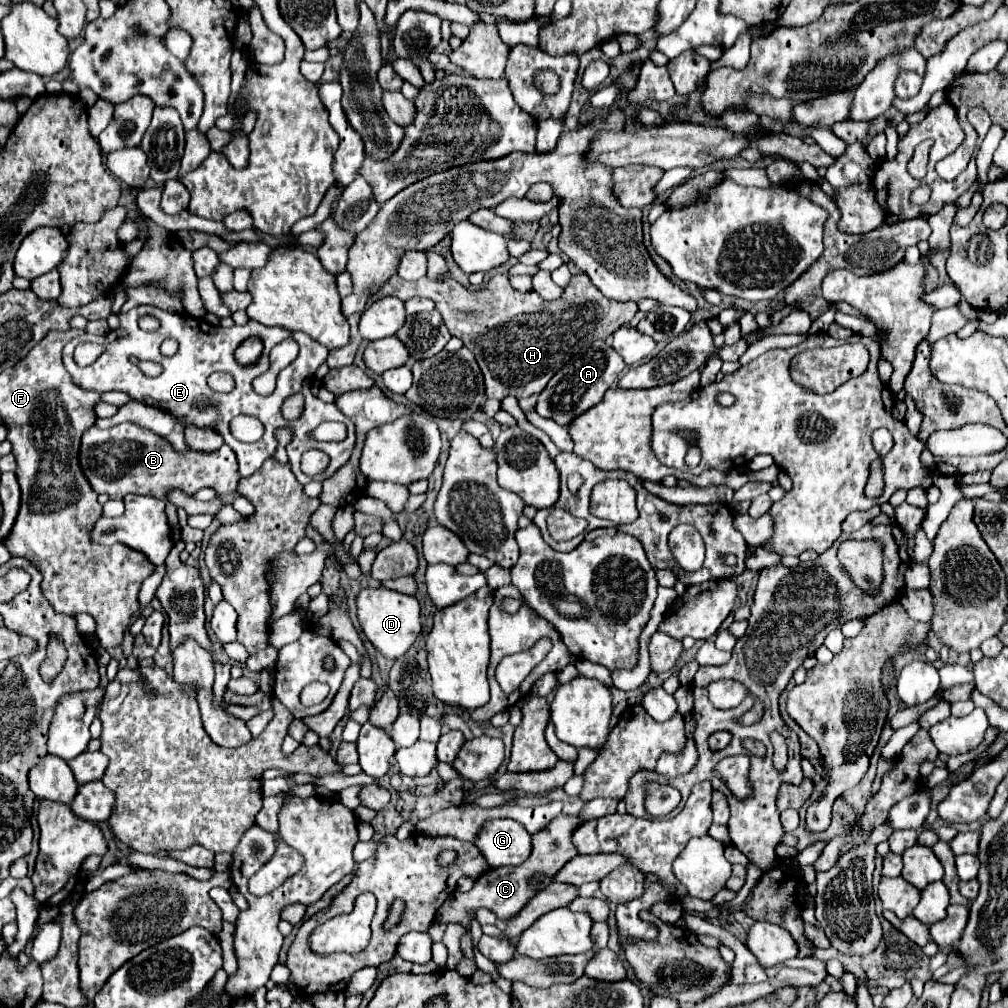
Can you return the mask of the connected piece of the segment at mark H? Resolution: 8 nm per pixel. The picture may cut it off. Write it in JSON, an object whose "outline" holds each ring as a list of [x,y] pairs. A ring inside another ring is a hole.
{"outline":[[[497,274],[489,280],[487,288],[467,290],[457,280],[433,282],[421,278],[417,282],[405,282],[395,276],[373,294],[369,302],[383,296],[395,296],[399,300],[409,300],[413,296],[431,298],[443,316],[451,336],[463,340],[463,344],[475,354],[477,364],[485,378],[485,396],[503,400],[505,396],[525,398],[539,394],[557,370],[565,366],[577,350],[589,342],[605,340],[613,330],[629,324],[637,314],[635,302],[617,302],[605,298],[587,274],[577,274],[565,288],[559,300],[547,302],[537,292],[521,294],[513,290],[505,274]]]}

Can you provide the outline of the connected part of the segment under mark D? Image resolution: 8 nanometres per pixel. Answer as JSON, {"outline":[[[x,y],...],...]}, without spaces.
{"outline":[[[363,588],[357,596],[357,618],[369,642],[385,656],[385,658],[399,658],[403,656],[415,638],[421,632],[421,618],[419,618],[419,602],[415,596],[399,594],[387,588]]]}

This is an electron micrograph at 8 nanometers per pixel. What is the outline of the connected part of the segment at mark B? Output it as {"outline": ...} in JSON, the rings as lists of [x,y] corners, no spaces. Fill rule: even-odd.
{"outline":[[[123,422],[107,430],[91,426],[81,442],[81,466],[97,494],[107,494],[117,500],[129,492],[165,500],[165,492],[169,488],[181,488],[187,494],[195,494],[203,486],[211,486],[219,496],[227,496],[237,492],[241,478],[237,472],[237,458],[227,444],[211,454],[193,450],[179,454],[169,446],[169,442],[133,422]]]}

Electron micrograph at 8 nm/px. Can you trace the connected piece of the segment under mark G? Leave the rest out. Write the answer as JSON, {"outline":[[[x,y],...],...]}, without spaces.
{"outline":[[[509,818],[487,820],[473,844],[491,868],[517,866],[531,854],[531,836],[519,822]]]}

